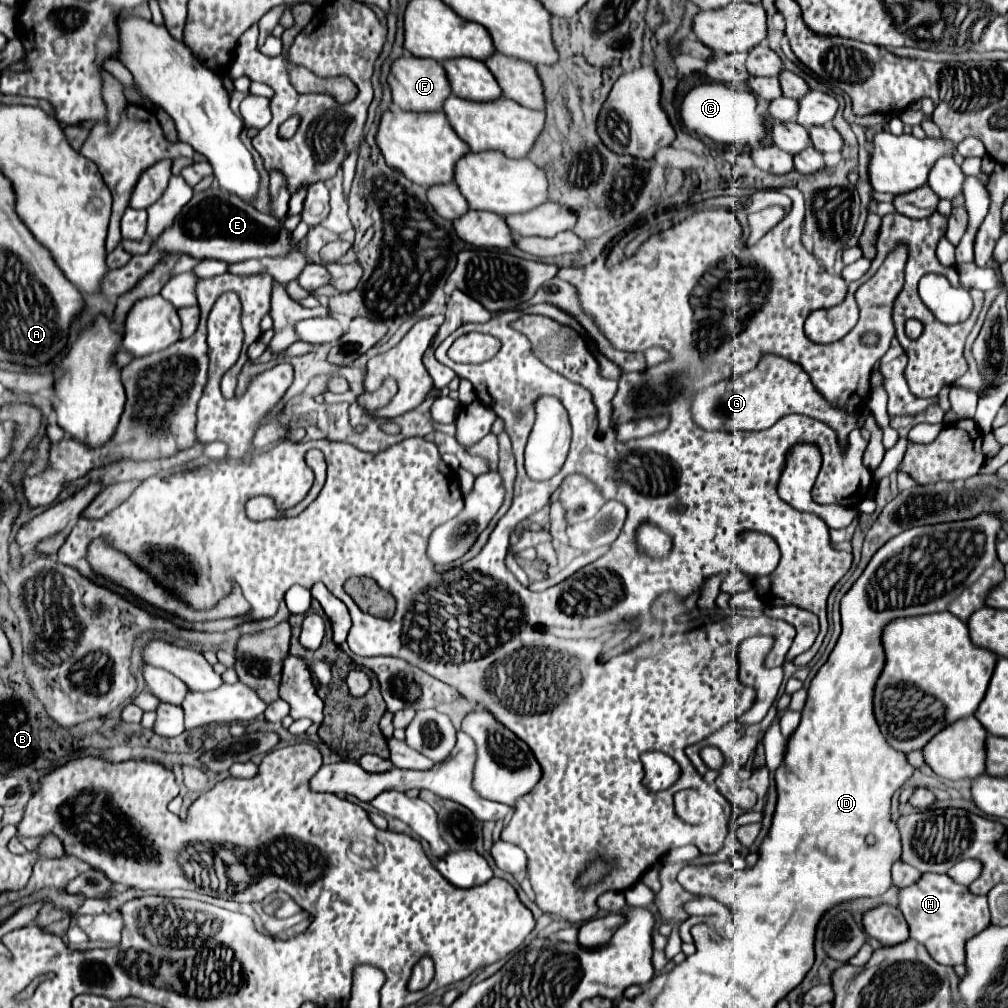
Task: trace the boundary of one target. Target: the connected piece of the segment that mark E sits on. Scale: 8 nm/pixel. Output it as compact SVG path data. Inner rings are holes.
M208 188L194 194L182 208L180 216L176 216L174 224L154 240L154 246L160 252L184 252L200 260L222 260L226 264L236 264L250 258L286 256L286 252L294 250L292 232L286 230L284 222L270 214L258 212L252 204L244 204L244 200L222 192L220 188Z

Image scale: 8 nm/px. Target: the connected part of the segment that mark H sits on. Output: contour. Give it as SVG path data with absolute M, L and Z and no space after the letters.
M922 874L912 886L898 892L898 908L910 926L910 936L924 944L930 956L944 966L962 964L964 942L990 924L986 896L974 896L966 886L956 884L948 874Z

